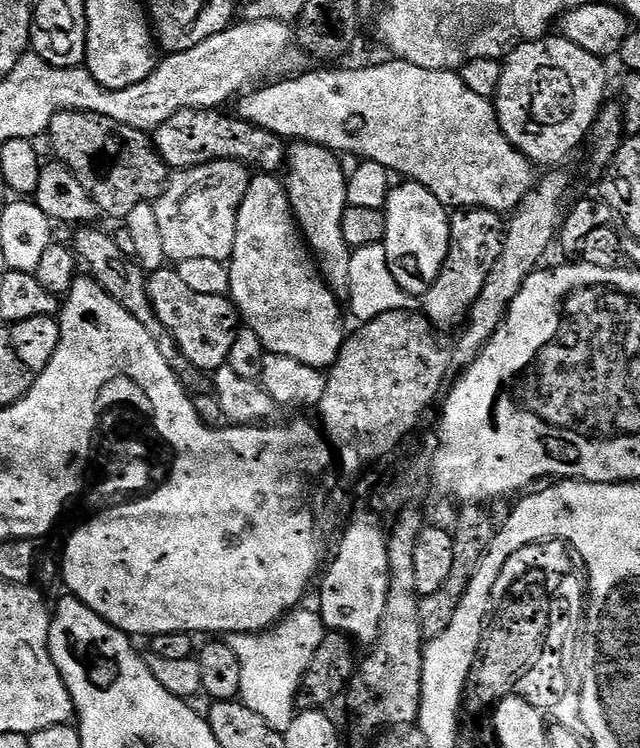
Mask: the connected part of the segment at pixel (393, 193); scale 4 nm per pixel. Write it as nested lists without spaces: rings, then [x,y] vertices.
[[[400,182],[388,193],[388,200],[384,203],[384,217],[386,218],[385,238],[382,246],[386,250],[386,262],[390,266],[390,274],[394,274],[394,282],[402,286],[404,293],[412,298],[422,298],[434,286],[442,266],[446,262],[446,254],[450,250],[450,212],[445,208],[426,186],[411,182]]]

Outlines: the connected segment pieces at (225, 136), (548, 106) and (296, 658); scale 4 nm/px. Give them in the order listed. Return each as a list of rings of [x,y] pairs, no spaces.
[[[210,108],[184,110],[154,129],[156,149],[169,169],[197,168],[215,160],[233,160],[257,173],[276,174],[285,167],[286,144],[281,137],[265,128],[255,128],[235,115],[223,116],[222,113]]]
[[[549,34],[542,40],[517,43],[502,63],[502,82],[498,82],[494,97],[502,134],[533,165],[563,165],[560,163],[587,141],[592,124],[606,103],[605,61],[586,54],[582,46],[574,46],[574,42],[559,34]]]
[[[293,610],[284,617],[280,623],[268,629],[266,632],[238,632],[227,637],[226,642],[234,654],[238,654],[238,666],[242,666],[242,686],[239,699],[254,714],[259,714],[274,730],[285,732],[290,730],[290,722],[296,717],[296,695],[300,689],[302,678],[306,674],[306,666],[314,662],[314,653],[318,646],[322,646],[322,638],[326,635],[324,620],[319,611],[304,612],[305,610]]]

